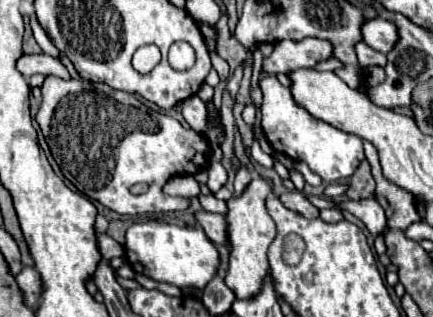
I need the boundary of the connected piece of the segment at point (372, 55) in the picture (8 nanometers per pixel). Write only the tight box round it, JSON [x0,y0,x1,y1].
[354,41,386,67]

